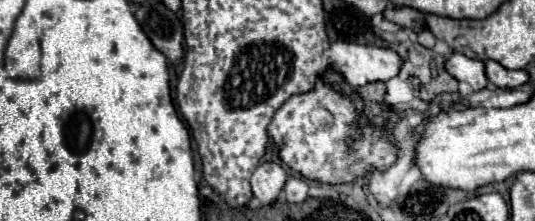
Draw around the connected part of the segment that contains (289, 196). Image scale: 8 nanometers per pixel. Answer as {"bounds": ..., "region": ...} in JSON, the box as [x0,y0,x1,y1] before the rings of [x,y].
{"bounds":[284,178,308,204],"region":[[[288,178],[284,186],[286,200],[292,204],[300,204],[308,198],[308,182],[304,178]]]}

